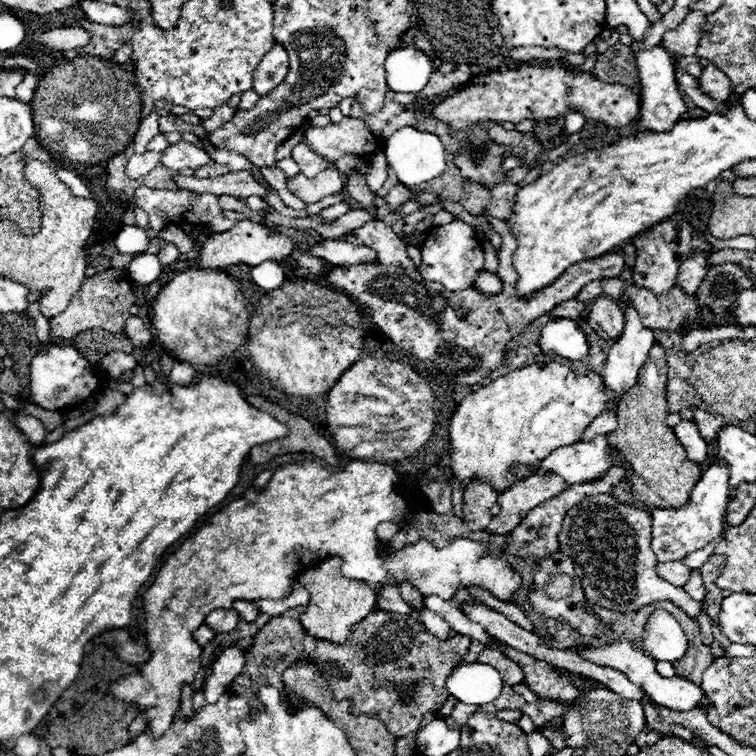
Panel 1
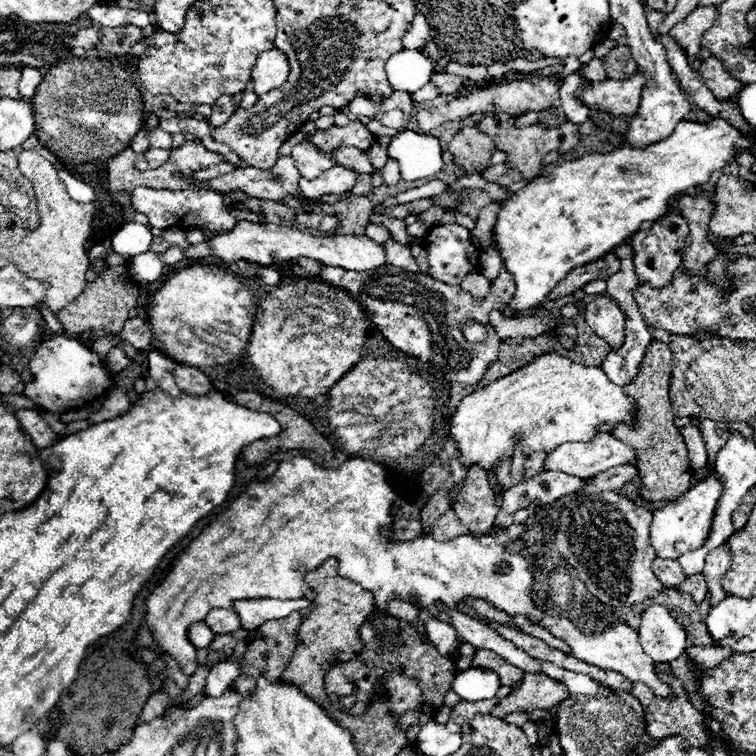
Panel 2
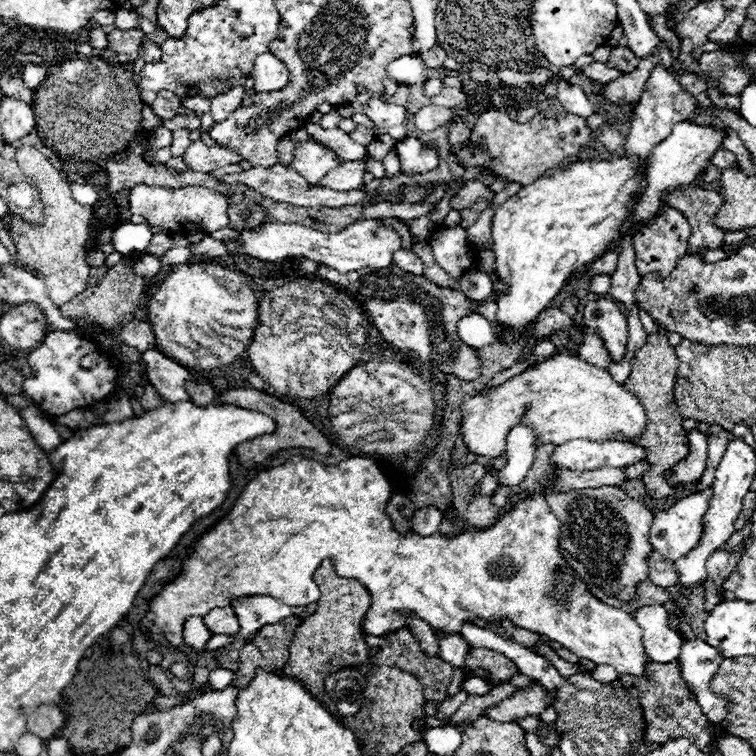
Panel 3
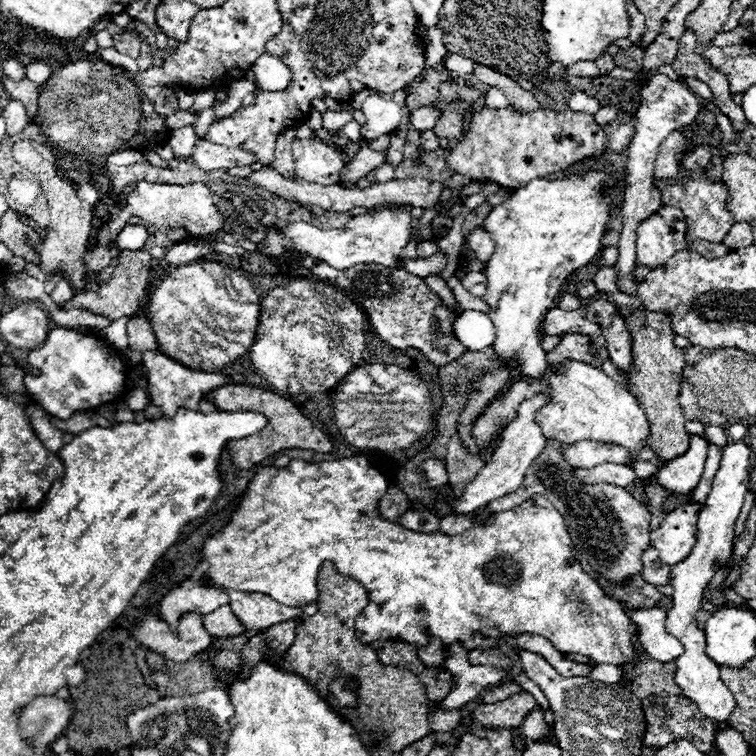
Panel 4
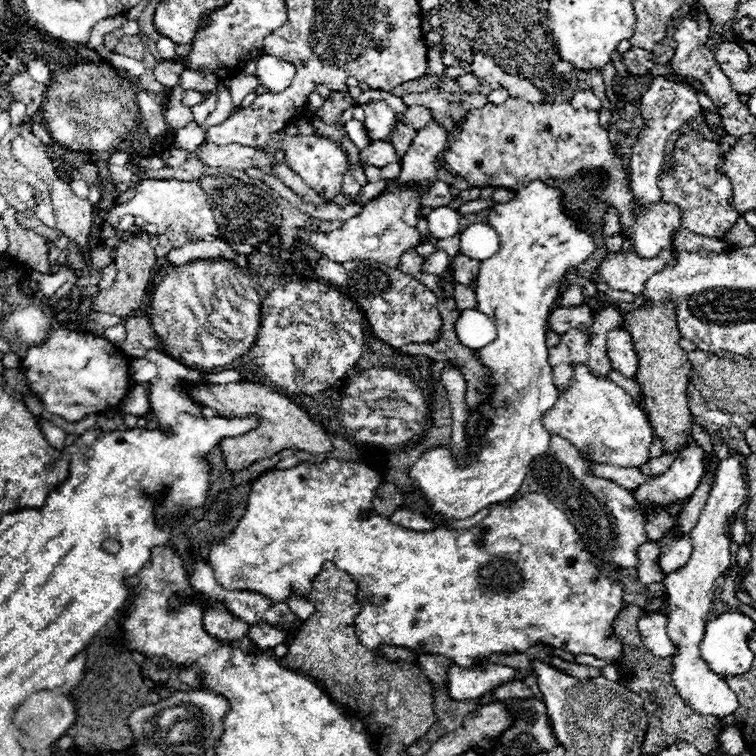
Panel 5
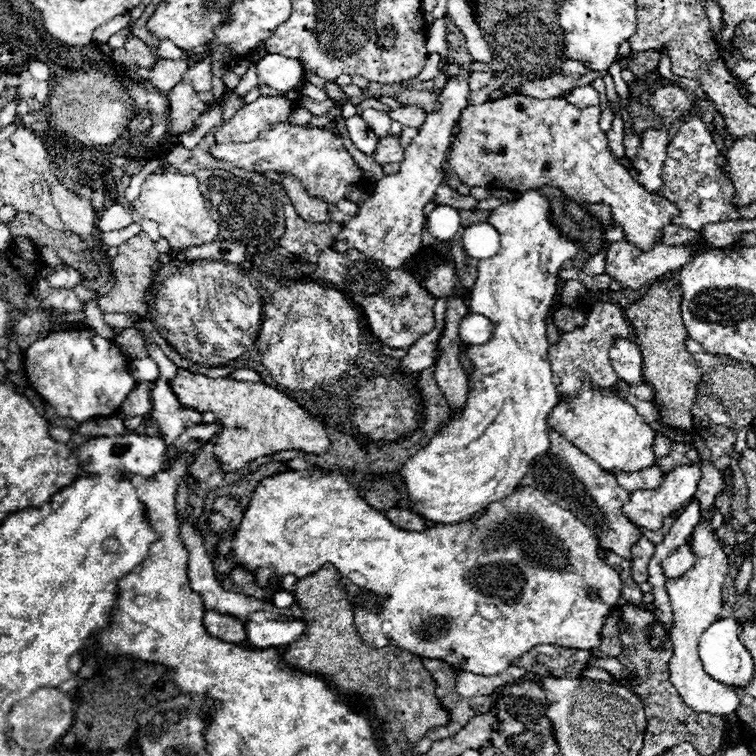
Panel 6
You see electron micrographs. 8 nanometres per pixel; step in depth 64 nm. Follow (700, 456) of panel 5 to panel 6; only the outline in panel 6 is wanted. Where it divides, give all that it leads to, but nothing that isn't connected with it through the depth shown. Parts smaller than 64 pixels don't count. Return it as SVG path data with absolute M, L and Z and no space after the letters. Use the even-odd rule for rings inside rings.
M682 464L682 466L674 468L672 472L668 472L664 476L664 482L658 488L632 492L632 500L628 504L624 504L624 512L634 524L640 524L640 528L658 530L666 516L674 514L678 508L682 508L686 502L690 502L694 498L698 482L700 482L700 464Z

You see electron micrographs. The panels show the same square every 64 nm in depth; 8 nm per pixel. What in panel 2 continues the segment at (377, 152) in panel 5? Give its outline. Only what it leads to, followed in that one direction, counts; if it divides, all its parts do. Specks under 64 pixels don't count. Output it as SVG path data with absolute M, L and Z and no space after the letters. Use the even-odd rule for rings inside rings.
M332 166L328 172L322 172L316 180L306 180L300 178L298 188L304 198L316 200L324 194L344 194L348 192L356 182L356 174L342 168L342 166Z

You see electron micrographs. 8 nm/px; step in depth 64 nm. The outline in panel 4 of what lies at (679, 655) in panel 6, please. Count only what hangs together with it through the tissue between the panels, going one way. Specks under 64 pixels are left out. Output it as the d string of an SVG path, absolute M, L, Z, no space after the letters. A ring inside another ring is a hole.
M734 442L724 448L724 456L722 456L720 468L714 476L712 490L710 490L710 494L706 498L706 506L698 518L696 548L692 548L692 552L680 564L676 564L672 568L672 580L670 580L670 586L674 588L674 592L672 592L672 608L668 610L668 618L666 618L666 628L684 646L684 652L676 658L676 664L678 664L676 682L680 684L680 688L684 688L684 694L696 702L696 706L700 708L700 714L704 714L716 722L728 720L736 700L732 698L728 688L724 688L724 684L720 682L718 664L706 654L704 632L698 630L698 626L694 622L694 614L700 608L702 590L708 586L710 578L714 576L714 566L724 564L732 554L734 522L740 514L746 492L750 492L748 490L750 472L752 472L750 454L752 454L752 450L742 442Z

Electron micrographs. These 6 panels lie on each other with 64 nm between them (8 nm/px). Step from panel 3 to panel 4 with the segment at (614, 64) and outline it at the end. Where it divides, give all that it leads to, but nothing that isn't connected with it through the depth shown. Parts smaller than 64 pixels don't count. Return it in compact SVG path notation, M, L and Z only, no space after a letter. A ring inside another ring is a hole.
M630 46L628 50L620 50L620 52L614 56L614 64L620 66L620 68L638 72L638 70L640 70L640 64L642 64L642 56L644 56L644 50Z

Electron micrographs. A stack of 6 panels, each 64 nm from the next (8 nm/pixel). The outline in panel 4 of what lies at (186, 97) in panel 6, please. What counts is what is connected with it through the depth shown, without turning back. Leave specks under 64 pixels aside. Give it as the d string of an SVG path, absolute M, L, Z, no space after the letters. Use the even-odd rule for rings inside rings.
M178 110L176 114L172 116L166 116L166 126L170 130L176 130L176 128L184 128L184 126L192 126L196 122L196 116L190 114L190 112L184 112L184 110Z

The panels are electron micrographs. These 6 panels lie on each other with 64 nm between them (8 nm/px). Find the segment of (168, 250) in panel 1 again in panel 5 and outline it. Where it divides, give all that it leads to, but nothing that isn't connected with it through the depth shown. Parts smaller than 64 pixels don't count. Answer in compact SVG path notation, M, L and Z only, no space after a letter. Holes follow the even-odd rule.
M200 240L200 242L190 242L180 248L172 248L168 252L168 262L174 266L182 266L194 260L206 260L206 258L234 258L236 252L230 250L230 244L224 240Z

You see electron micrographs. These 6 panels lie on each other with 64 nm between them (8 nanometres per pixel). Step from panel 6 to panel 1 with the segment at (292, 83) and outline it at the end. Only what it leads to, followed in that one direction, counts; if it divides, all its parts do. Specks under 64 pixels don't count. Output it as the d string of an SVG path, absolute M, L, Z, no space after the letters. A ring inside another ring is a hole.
M280 42L272 44L272 50L268 50L262 56L262 62L256 68L256 92L260 96L272 92L280 82L284 82L284 76L288 74L288 52Z

